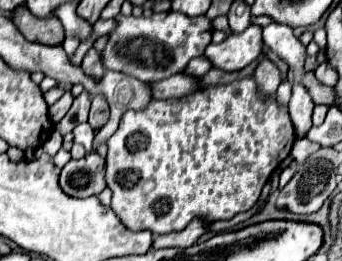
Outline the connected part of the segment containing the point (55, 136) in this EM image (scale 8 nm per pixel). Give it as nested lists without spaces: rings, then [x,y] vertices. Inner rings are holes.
[[[53,130],[51,135],[42,146],[44,153],[48,154],[52,159],[61,149],[63,144],[63,137],[57,130]]]

